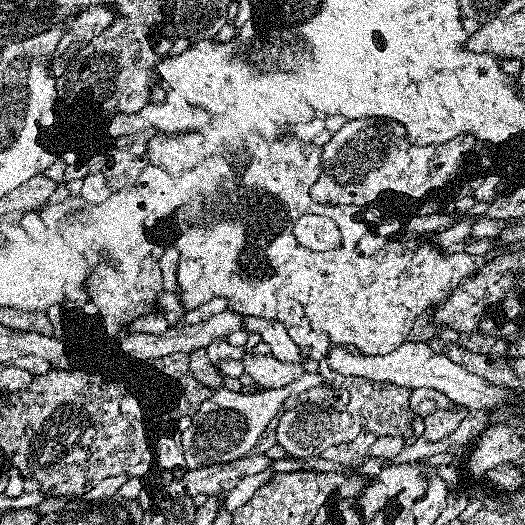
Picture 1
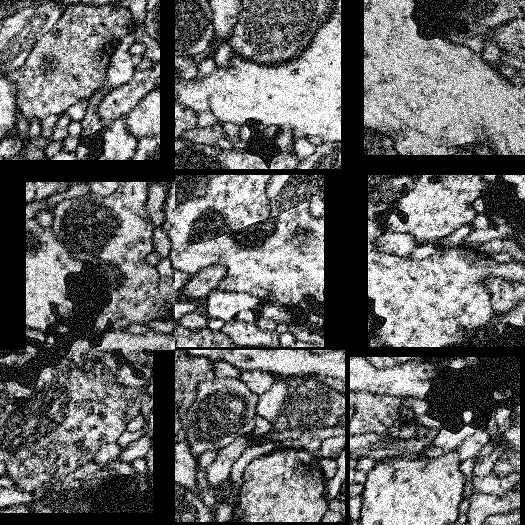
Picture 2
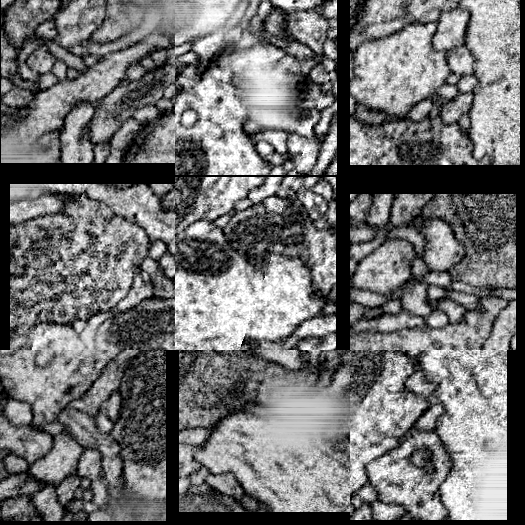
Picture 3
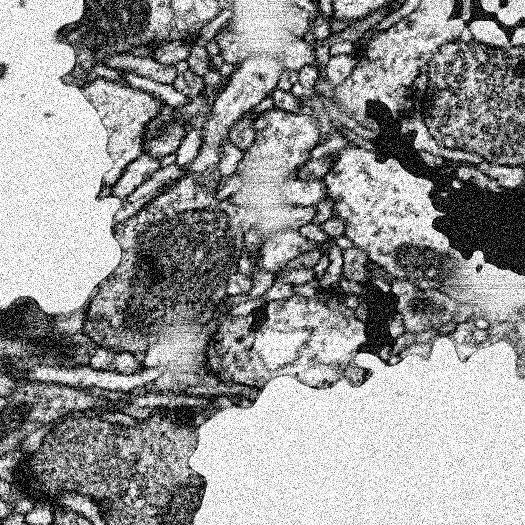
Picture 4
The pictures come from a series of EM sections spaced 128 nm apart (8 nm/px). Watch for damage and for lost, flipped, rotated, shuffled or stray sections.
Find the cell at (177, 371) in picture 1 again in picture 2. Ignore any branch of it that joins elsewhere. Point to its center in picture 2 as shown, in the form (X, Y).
(185, 373)

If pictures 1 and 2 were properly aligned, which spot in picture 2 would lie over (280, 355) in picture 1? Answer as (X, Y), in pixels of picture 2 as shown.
(260, 335)

